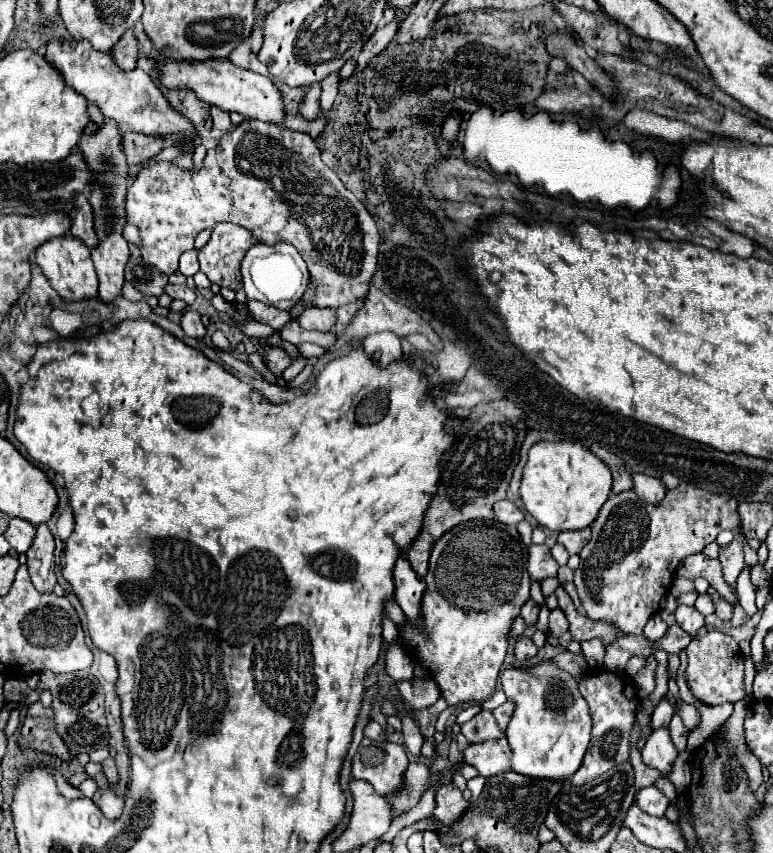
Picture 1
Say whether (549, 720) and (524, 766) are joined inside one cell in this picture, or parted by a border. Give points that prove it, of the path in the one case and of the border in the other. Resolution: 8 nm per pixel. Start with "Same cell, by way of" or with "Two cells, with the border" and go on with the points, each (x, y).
Same cell, by way of (529, 742)

